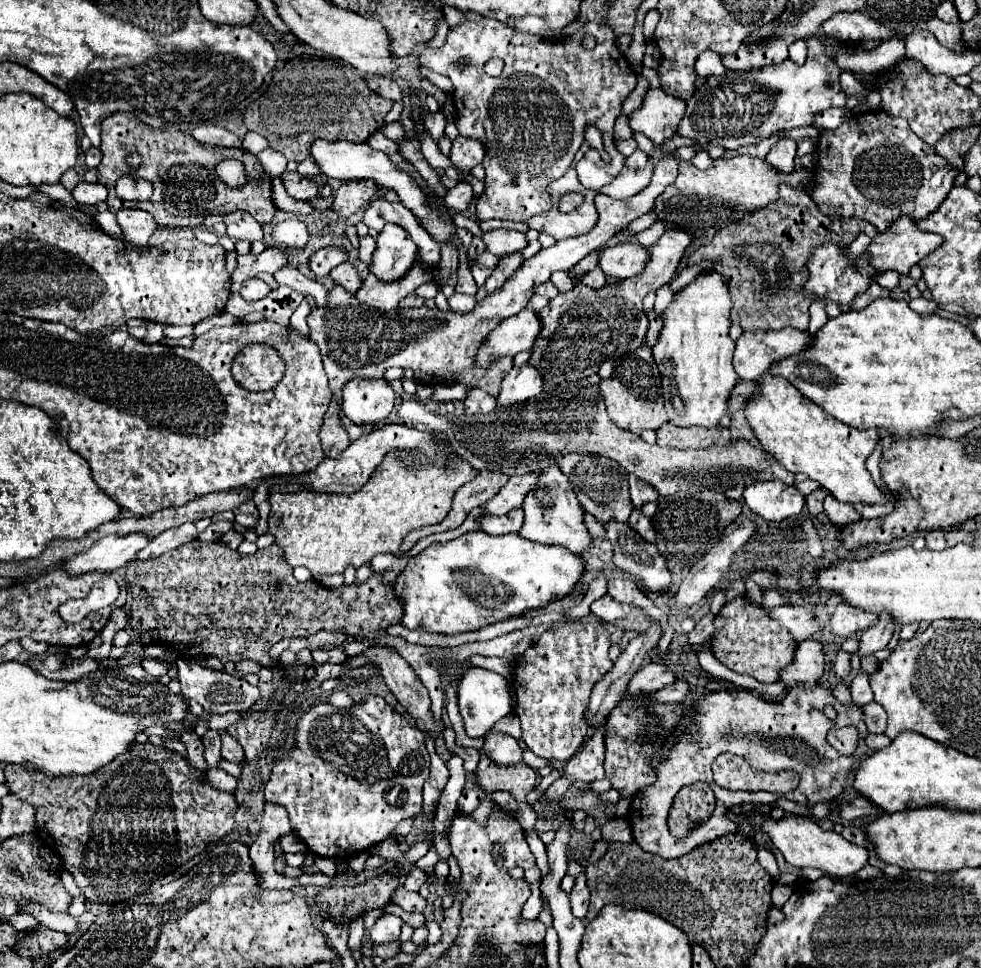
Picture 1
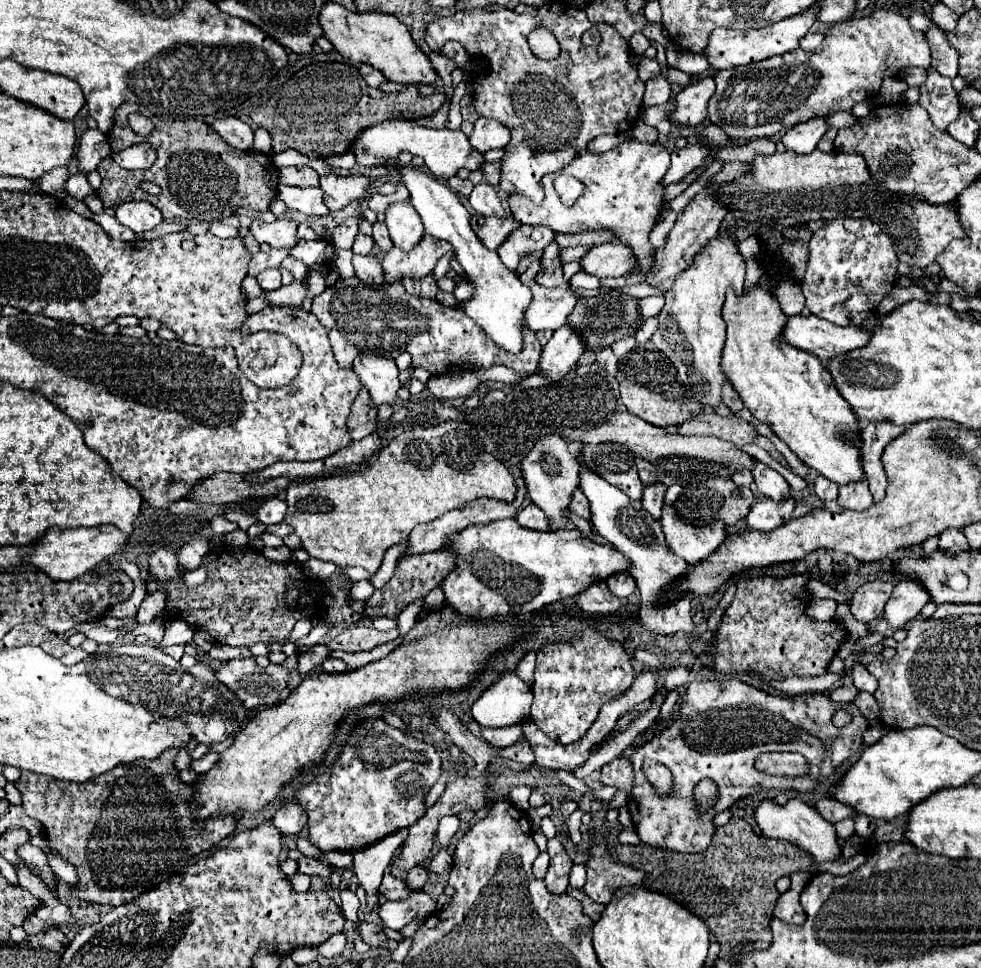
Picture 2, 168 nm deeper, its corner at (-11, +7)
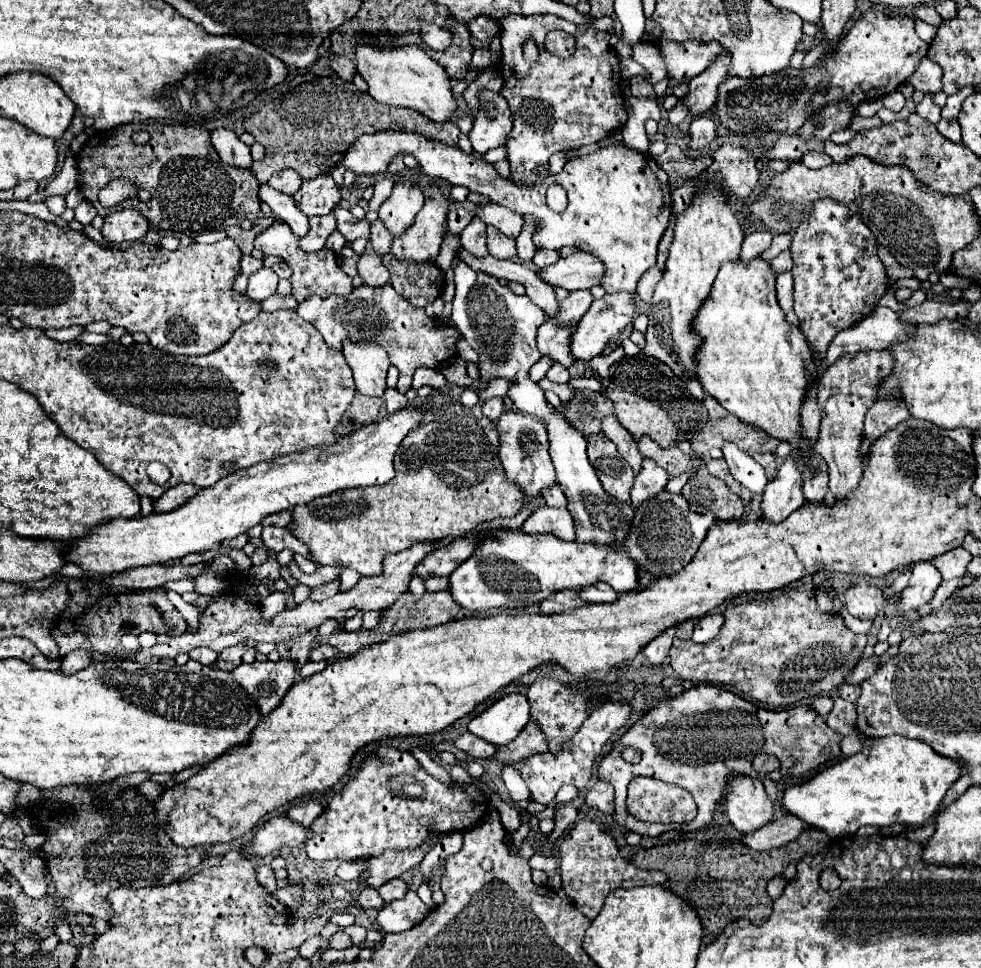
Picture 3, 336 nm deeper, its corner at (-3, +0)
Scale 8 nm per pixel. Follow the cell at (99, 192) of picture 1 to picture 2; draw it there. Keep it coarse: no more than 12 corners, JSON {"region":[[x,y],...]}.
{"region":[[68,178],[66,192],[84,200],[96,190],[86,178]]}

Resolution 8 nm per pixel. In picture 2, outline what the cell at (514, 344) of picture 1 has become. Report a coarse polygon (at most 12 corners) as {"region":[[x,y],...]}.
{"region":[[535,261],[520,276],[532,290],[526,326],[556,330],[576,306],[568,288],[544,288]]}

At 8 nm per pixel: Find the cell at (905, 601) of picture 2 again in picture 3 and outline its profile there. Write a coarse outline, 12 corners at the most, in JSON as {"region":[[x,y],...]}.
{"region":[[932,561],[912,567],[908,587],[896,603],[918,609],[934,597],[942,575]]}

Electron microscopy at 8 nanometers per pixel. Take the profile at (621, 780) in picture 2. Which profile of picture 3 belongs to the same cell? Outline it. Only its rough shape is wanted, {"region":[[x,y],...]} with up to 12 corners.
{"region":[[596,781],[584,803],[590,809],[612,815],[614,791],[608,783]]}

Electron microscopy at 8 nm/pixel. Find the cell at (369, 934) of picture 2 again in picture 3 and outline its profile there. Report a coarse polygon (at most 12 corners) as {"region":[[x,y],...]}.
{"region":[[336,933],[328,941],[332,949],[352,945],[346,933]]}

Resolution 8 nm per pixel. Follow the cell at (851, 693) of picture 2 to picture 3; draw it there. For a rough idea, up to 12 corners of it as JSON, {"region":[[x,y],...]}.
{"region":[[826,695],[812,703],[818,715],[826,717],[832,709],[832,699]]}

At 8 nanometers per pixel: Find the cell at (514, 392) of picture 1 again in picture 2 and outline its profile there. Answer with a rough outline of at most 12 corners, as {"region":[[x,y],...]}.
{"region":[[562,326],[542,348],[536,372],[558,382],[574,368],[584,344]]}

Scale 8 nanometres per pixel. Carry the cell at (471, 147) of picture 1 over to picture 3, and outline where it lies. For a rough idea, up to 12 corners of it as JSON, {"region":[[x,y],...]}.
{"region":[[482,89],[470,143],[476,155],[506,143],[512,111]]}

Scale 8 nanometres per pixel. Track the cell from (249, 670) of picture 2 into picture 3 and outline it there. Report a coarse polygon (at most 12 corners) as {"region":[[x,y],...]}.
{"region":[[292,661],[242,663],[232,677],[262,715],[278,707],[298,673]]}

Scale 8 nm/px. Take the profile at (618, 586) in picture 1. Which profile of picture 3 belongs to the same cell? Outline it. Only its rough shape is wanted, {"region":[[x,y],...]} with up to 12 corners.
{"region":[[608,583],[582,587],[578,597],[586,603],[612,603],[618,593]]}

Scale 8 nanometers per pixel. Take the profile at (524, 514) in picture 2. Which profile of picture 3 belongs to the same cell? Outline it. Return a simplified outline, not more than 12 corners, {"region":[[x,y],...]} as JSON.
{"region":[[538,507],[522,525],[530,535],[576,539],[568,509]]}

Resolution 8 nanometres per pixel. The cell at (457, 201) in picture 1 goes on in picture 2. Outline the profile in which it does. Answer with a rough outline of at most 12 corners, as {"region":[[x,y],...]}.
{"region":[[474,186],[468,202],[482,216],[508,216],[496,188]]}

